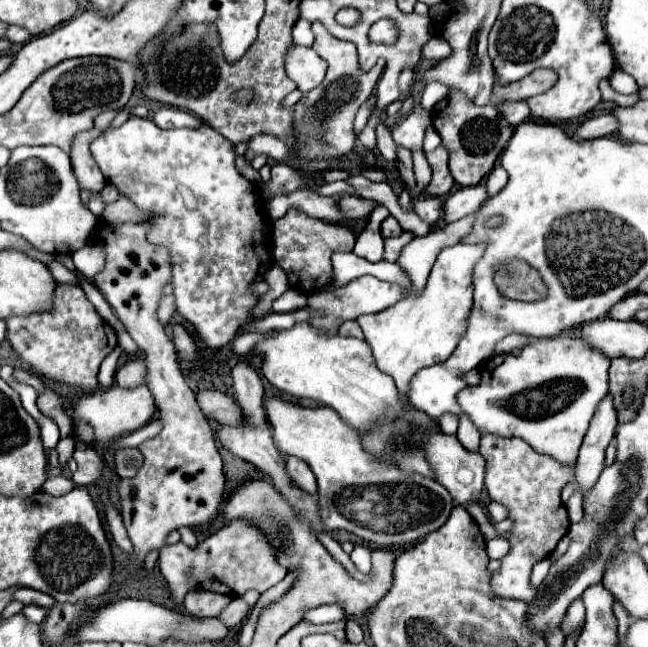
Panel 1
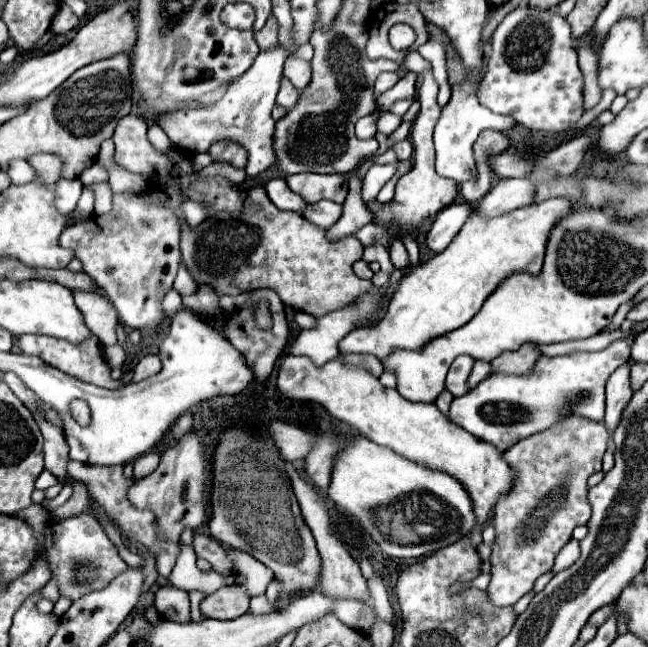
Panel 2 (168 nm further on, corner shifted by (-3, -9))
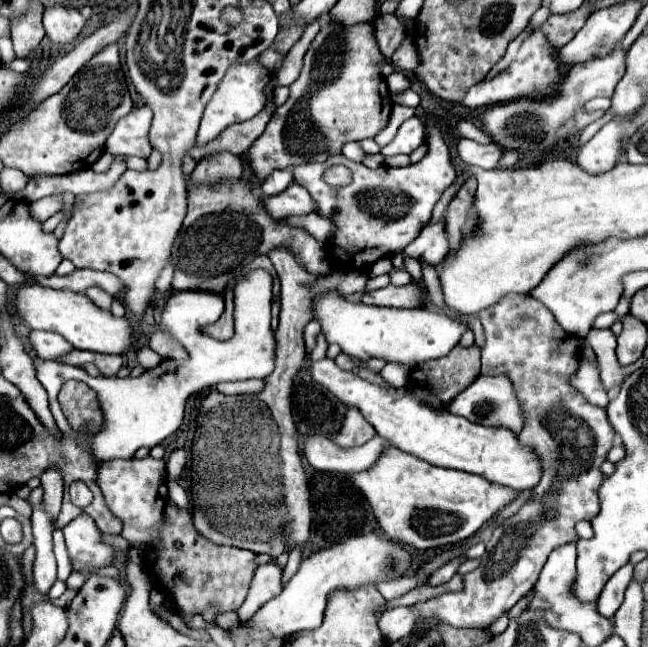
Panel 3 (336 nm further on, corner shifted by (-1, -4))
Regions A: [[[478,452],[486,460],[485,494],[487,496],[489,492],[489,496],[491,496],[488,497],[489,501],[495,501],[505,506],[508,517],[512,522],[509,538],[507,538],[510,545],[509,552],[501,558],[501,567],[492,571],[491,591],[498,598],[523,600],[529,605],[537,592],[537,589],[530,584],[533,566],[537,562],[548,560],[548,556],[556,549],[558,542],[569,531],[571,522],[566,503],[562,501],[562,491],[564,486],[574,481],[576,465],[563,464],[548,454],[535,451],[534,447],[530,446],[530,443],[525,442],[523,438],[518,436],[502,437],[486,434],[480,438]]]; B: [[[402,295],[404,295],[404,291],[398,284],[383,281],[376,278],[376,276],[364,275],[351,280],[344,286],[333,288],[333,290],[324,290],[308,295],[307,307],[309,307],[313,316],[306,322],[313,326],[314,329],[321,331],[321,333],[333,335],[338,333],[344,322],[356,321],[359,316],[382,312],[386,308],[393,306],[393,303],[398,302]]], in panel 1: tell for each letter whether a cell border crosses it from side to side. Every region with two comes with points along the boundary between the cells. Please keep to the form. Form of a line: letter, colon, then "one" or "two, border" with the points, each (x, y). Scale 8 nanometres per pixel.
A: one
B: one

